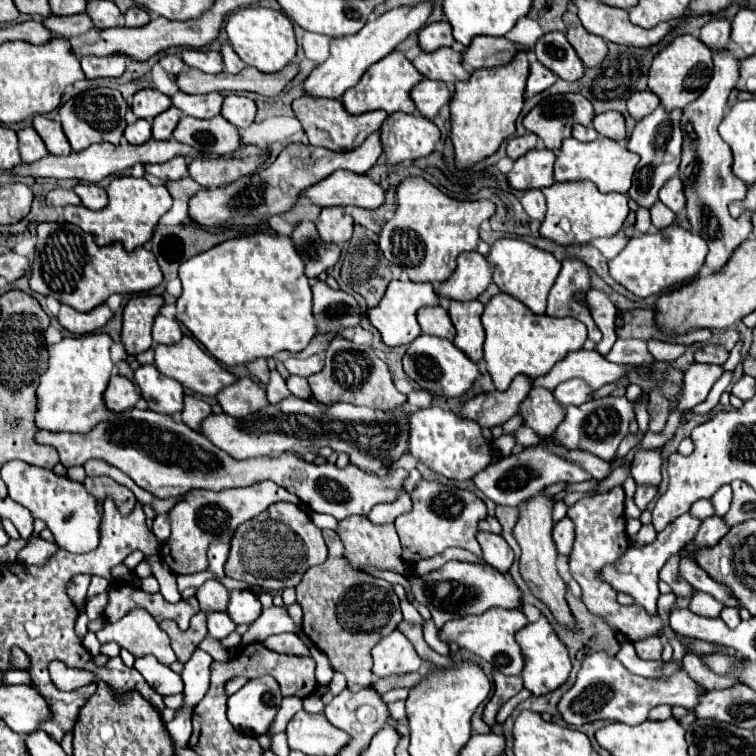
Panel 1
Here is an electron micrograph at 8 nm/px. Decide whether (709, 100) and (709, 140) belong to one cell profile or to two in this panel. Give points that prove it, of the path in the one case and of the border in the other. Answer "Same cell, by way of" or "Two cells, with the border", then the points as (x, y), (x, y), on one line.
Same cell, by way of (713, 120)

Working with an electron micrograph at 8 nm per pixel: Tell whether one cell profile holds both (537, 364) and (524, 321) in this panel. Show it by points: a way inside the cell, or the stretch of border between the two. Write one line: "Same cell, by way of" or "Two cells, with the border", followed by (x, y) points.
Same cell, by way of (536, 359), (527, 341)

